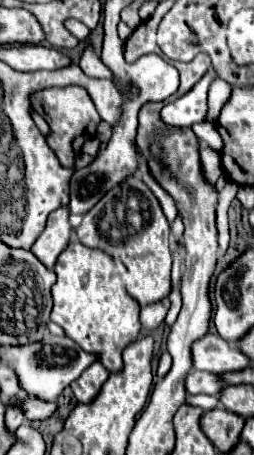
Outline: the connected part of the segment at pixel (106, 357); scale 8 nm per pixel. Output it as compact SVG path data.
M76 241L68 243L60 253L54 271L58 281L52 287L54 307L50 319L64 329L66 337L96 355L108 371L122 369L122 351L142 331L140 305L126 289L126 267L102 249L92 249Z

